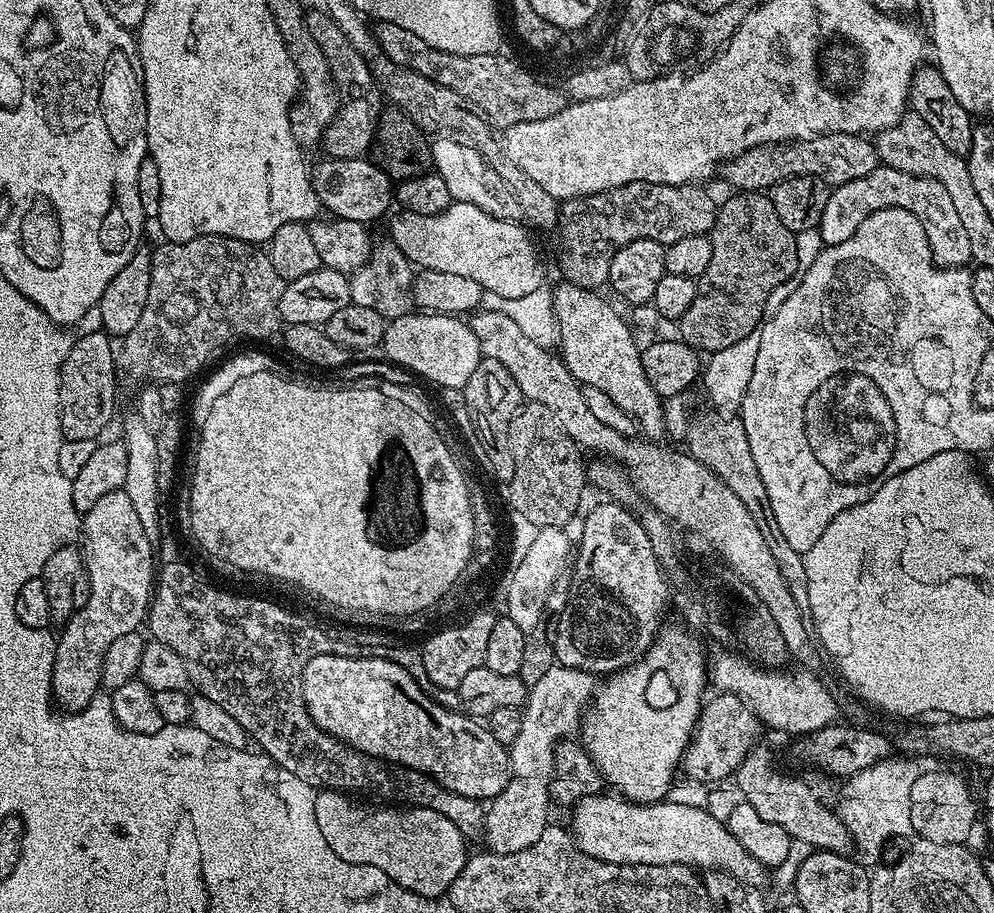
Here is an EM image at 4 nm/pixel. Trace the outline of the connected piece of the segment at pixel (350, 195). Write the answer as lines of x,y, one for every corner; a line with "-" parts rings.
324,158
317,168
313,167
310,172
314,194
318,194
321,209
333,217
358,222
359,224
371,225
371,220
376,220
388,207
394,204
394,181
391,176
378,167
371,159
361,158
359,160
333,160

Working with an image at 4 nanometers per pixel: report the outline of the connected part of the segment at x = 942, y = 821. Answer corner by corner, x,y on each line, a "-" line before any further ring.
921,771
910,791
912,831
921,840
943,844
966,845
970,828
978,821
978,800
972,797
968,784
956,772

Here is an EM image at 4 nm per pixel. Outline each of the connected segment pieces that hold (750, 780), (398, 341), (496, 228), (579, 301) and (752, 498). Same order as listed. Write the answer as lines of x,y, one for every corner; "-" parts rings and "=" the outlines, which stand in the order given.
763,746
749,750
748,757
740,763
734,779
741,787
744,803
754,806
758,816
766,818
766,822
774,822
776,826
782,826
782,830
786,830
793,839
802,839
814,845
815,849
825,852
844,854
853,847
851,835
837,813
831,807
828,809
816,797
815,790
806,781
779,772
775,762
772,761
771,754
=
412,310
385,323
382,352
394,363
417,372
422,379
456,390
463,389
470,374
474,374
474,366
478,366
482,358
480,343
471,323
458,316
439,316
437,312
423,310
=
453,202
442,214
414,214
403,210
397,213
392,220
391,243
396,244
398,250
417,269
442,270
445,274
474,278
474,282
478,282
485,292
493,292
506,299
522,299
546,284
540,252
535,242
528,237
529,229
523,223
494,218
486,214
486,210
478,210
478,206
471,202
=
567,282
555,285
552,296
559,330
558,355
577,384
602,390
613,402
622,406
626,414
632,416
639,431
649,441
663,441
666,436
664,404
654,386
650,386
650,378
646,378
640,357
641,345
636,345
629,321
625,317
624,321
600,294
599,291
=
693,419
692,442
686,446
689,456
693,456
702,466
709,468
720,477
738,499
747,506
749,512
756,514
767,509
766,488
762,486
762,478
758,474
758,466
754,466
754,454
750,454
750,442
746,442
746,430
738,422
732,424
707,424
704,420

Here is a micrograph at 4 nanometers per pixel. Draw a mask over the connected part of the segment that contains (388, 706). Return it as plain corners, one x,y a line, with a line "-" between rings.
324,650
314,654
302,670
302,698
310,718
314,718
321,730
347,744
355,752
418,770
446,786
446,790
462,794
462,798
491,802
495,796
502,794
510,775
508,748
500,744
498,738
494,738
494,734
490,734
488,727
479,719
460,710
438,706
438,702
429,698
422,686
418,686
418,682
414,682
414,678
402,670
402,666
383,660
378,654
368,656
333,652

